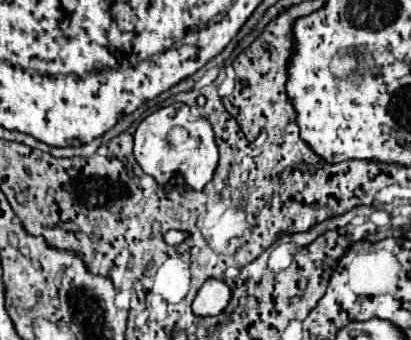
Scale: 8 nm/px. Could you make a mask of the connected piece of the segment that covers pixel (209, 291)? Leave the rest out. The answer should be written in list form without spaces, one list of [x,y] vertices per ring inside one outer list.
[[[208,279],[198,291],[192,303],[192,309],[196,315],[202,315],[202,317],[218,315],[224,311],[228,301],[230,301],[230,287],[220,279]]]

